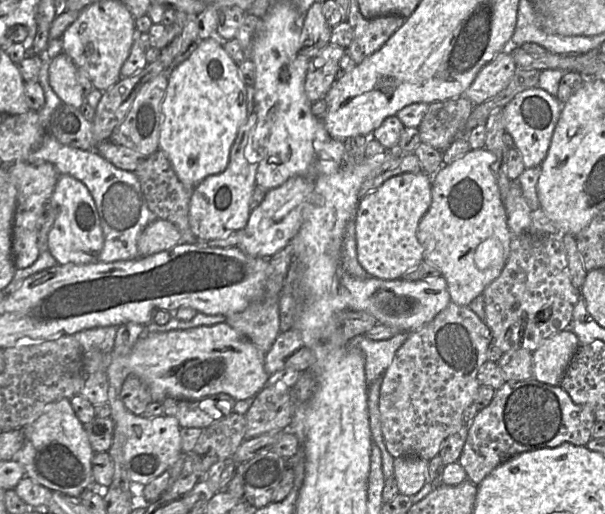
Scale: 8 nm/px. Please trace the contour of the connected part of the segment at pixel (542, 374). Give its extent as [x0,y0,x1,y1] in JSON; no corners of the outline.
[532,330,579,385]

